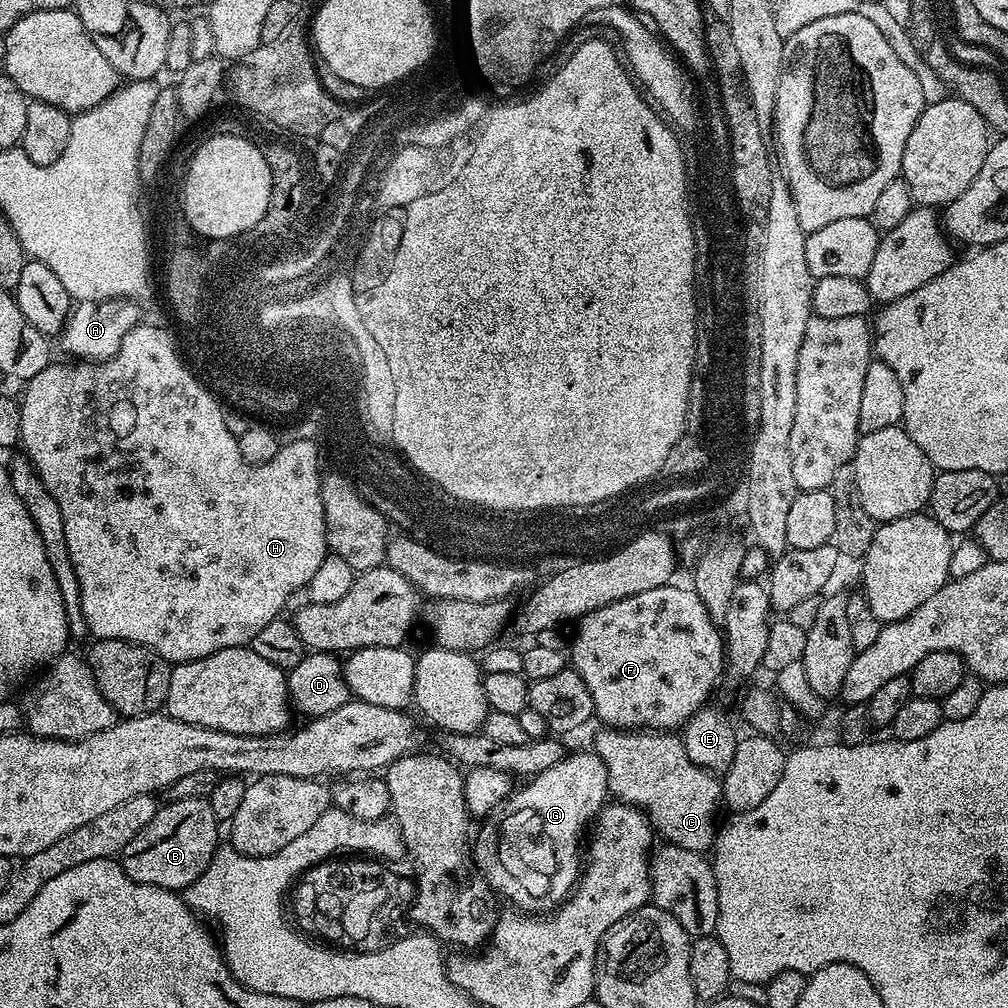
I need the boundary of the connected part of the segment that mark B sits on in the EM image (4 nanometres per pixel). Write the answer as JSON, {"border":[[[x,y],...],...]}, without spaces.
{"border":[[[205,797],[174,800],[165,805],[165,808],[164,805],[157,807],[154,818],[150,818],[150,822],[146,822],[130,842],[126,842],[118,862],[134,882],[183,890],[199,878],[206,866],[210,866],[221,843],[222,824],[216,819],[214,810],[210,810],[210,802]]]}

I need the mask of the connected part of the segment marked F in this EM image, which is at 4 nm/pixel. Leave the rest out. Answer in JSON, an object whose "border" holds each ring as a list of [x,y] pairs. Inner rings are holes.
{"border":[[[669,582],[658,586],[654,590],[642,590],[642,594],[627,596],[621,600],[610,602],[606,606],[596,608],[580,617],[575,625],[576,637],[572,640],[572,652],[570,648],[570,664],[576,669],[577,674],[586,682],[586,690],[590,690],[592,699],[592,710],[595,719],[601,720],[601,725],[621,730],[659,730],[661,732],[672,732],[683,729],[684,723],[691,718],[699,708],[705,707],[716,688],[716,679],[723,677],[726,672],[726,649],[724,647],[724,634],[721,625],[715,624],[703,605],[702,598],[692,587],[679,588],[676,582]]]}

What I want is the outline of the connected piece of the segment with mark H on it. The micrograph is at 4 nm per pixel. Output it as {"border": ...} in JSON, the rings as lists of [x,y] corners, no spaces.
{"border":[[[141,322],[136,327],[131,328],[126,334],[126,338],[122,338],[122,346],[108,360],[99,362],[68,362],[72,364],[56,364],[50,362],[42,370],[38,370],[38,374],[34,374],[34,378],[30,378],[24,385],[24,400],[19,401],[20,413],[22,414],[22,434],[20,435],[20,444],[22,445],[23,455],[27,456],[32,467],[35,468],[40,481],[46,486],[46,490],[50,490],[50,494],[54,498],[54,502],[58,502],[58,510],[62,510],[62,526],[66,526],[66,546],[70,550],[70,562],[74,562],[74,574],[78,574],[78,590],[82,598],[82,614],[86,618],[86,626],[89,633],[96,640],[125,640],[131,644],[141,644],[144,648],[149,648],[152,652],[157,652],[163,660],[167,660],[169,664],[185,664],[191,660],[198,658],[206,658],[210,654],[218,654],[218,650],[226,650],[227,648],[243,648],[251,645],[254,634],[258,634],[258,630],[262,630],[262,626],[266,626],[266,622],[277,619],[284,612],[286,606],[286,598],[290,598],[290,594],[294,594],[294,590],[306,588],[310,582],[310,578],[314,578],[318,566],[322,566],[322,562],[330,553],[328,551],[328,539],[326,538],[326,518],[322,510],[322,490],[320,482],[322,479],[322,471],[320,472],[320,452],[317,441],[312,440],[292,440],[281,443],[278,454],[274,454],[274,458],[270,458],[270,462],[265,464],[248,464],[242,458],[242,450],[238,450],[238,439],[230,434],[230,430],[226,430],[226,422],[224,421],[225,409],[220,408],[221,401],[204,384],[200,382],[192,368],[186,363],[181,349],[178,347],[177,341],[168,332],[163,332],[160,328],[155,328],[152,324]]]}

